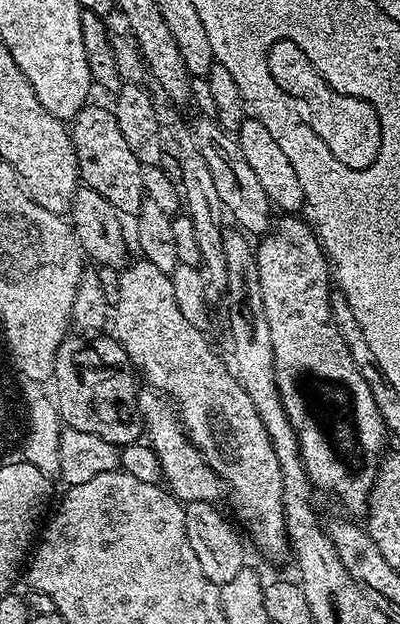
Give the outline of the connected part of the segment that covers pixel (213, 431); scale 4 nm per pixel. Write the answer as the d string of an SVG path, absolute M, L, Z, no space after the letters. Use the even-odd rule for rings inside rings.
M145 260L137 261L131 261L118 275L118 301L112 306L114 334L118 337L123 352L142 369L141 377L146 377L151 382L147 383L157 393L169 398L176 407L190 443L222 479L228 498L230 494L234 501L235 512L246 525L246 530L250 533L251 540L258 545L259 552L270 558L278 558L288 550L286 517L282 511L280 460L276 460L276 452L272 452L272 440L268 440L268 432L264 432L264 424L256 412L256 404L252 404L248 392L244 392L239 384L237 373L231 372L228 366L226 371L225 364L210 347L207 335L188 324L188 320L184 320L184 315L176 304L176 292L172 292L170 275L160 272L156 264Z

